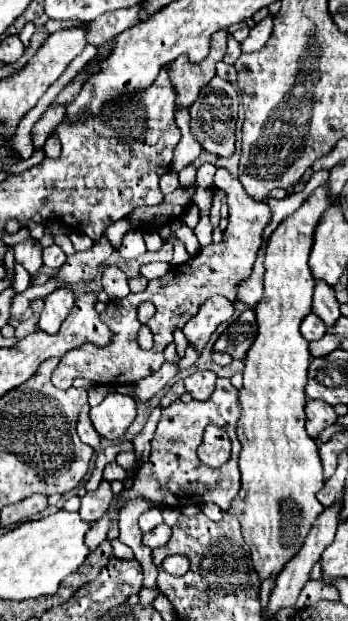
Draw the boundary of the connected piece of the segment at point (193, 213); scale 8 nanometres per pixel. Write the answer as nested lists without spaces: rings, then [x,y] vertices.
[[[191,205],[187,211],[183,211],[181,221],[183,221],[187,227],[195,229],[195,227],[197,227],[197,223],[199,223],[199,209],[197,209],[197,205]]]

